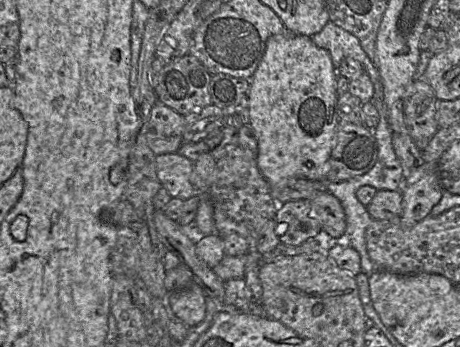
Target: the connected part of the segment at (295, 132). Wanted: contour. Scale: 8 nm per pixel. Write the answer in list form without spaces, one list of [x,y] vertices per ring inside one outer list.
[[[290,33],[270,36],[264,54],[250,77],[248,90],[250,126],[257,140],[256,163],[270,185],[285,178],[326,180],[331,151],[336,144],[339,122],[335,70],[330,53],[318,47],[311,37]]]

